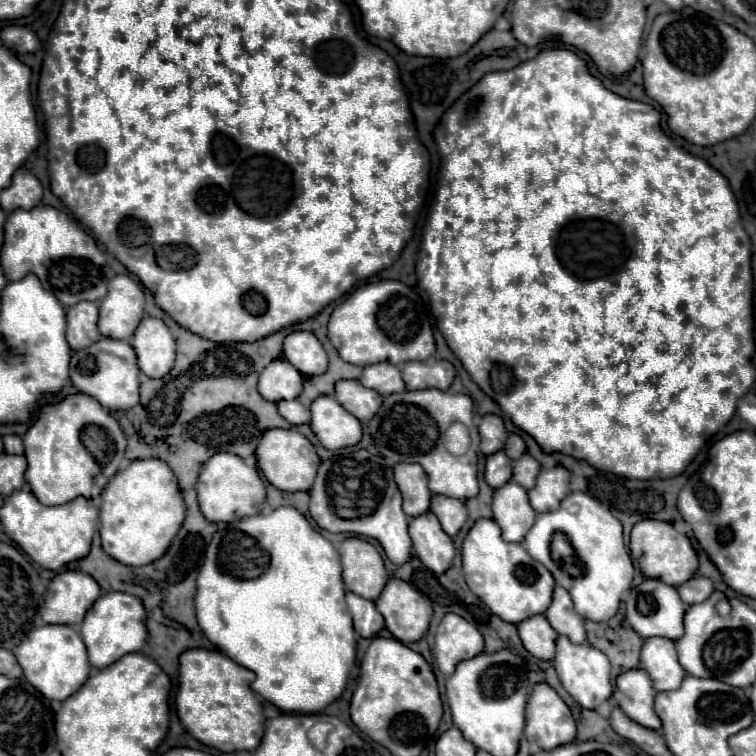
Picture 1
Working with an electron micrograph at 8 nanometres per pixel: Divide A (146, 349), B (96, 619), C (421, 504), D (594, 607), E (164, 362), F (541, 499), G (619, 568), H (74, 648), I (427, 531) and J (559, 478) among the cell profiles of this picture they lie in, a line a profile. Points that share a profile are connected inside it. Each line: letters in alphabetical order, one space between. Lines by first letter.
A E
B
C
D G
F J
H
I

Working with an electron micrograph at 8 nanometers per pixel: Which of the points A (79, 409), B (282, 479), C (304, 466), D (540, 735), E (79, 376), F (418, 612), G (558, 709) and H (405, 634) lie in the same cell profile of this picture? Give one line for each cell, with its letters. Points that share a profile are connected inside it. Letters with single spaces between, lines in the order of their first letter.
A
B C
D G
E
F H

